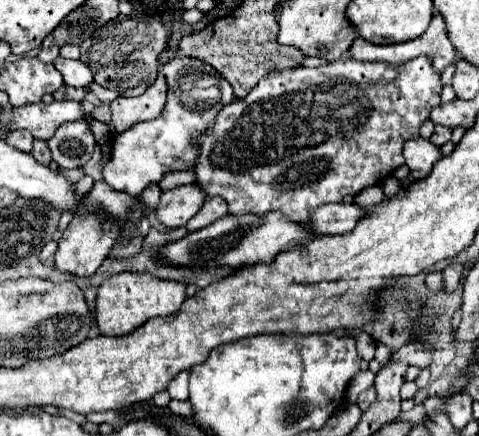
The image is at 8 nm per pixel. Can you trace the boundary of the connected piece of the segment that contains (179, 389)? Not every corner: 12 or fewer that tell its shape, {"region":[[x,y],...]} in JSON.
{"region":[[181,372],[167,388],[171,398],[189,400],[189,372]]}

